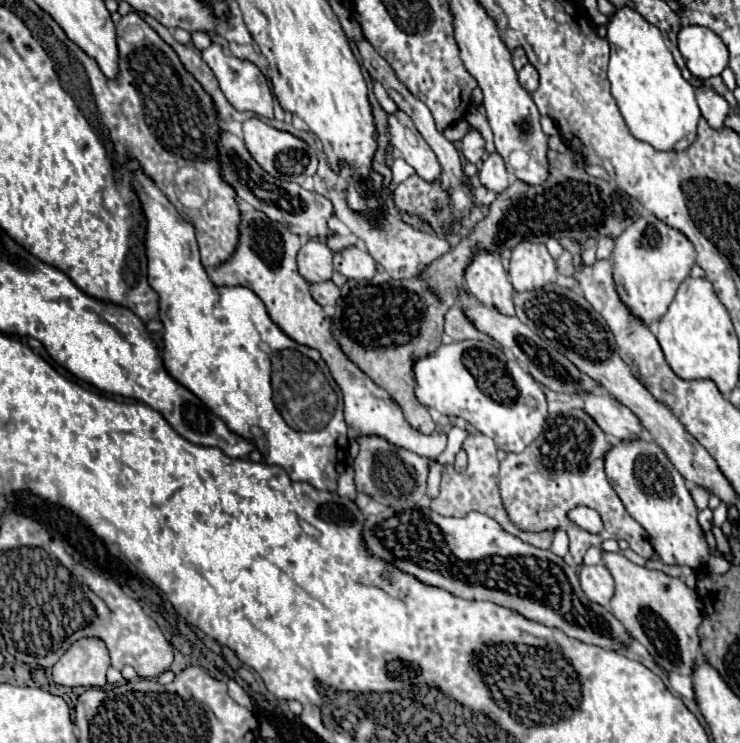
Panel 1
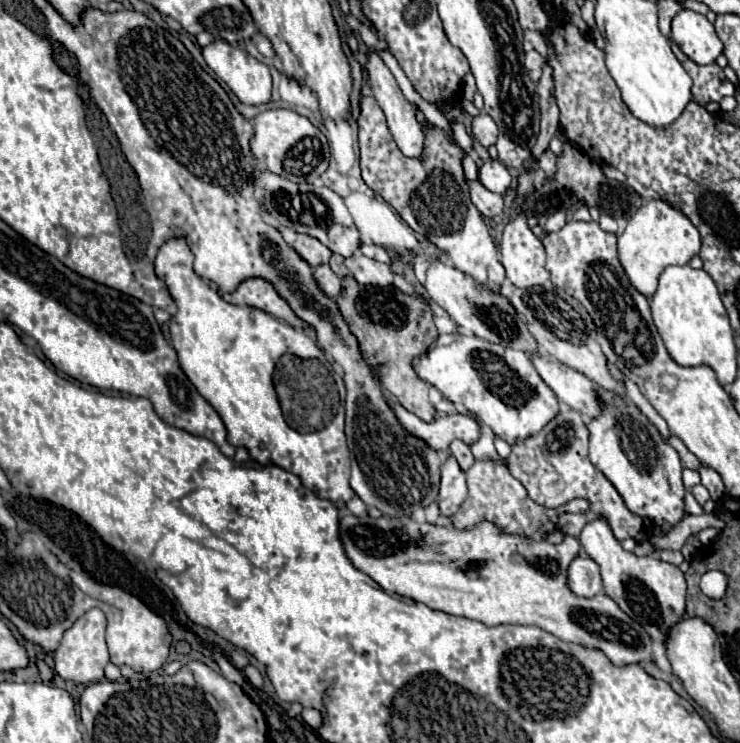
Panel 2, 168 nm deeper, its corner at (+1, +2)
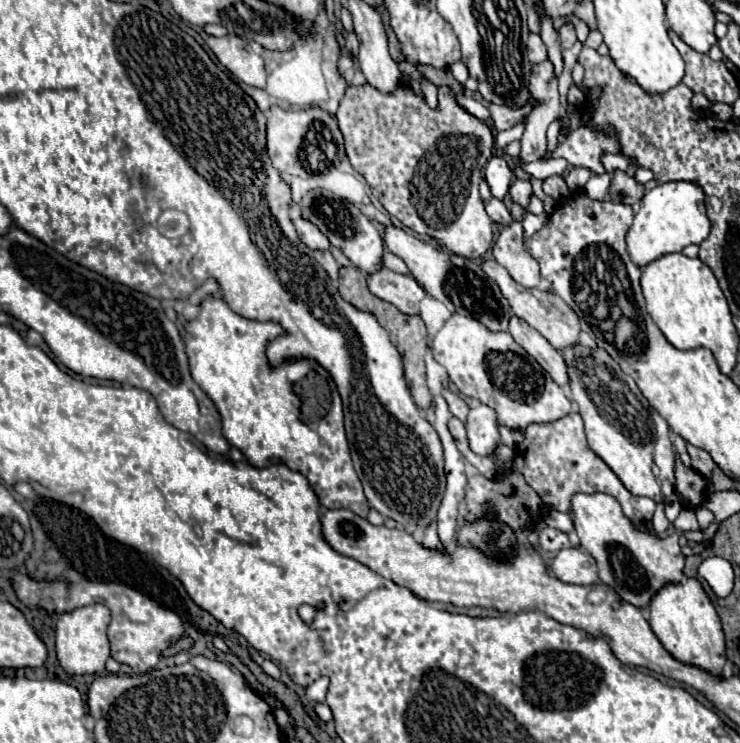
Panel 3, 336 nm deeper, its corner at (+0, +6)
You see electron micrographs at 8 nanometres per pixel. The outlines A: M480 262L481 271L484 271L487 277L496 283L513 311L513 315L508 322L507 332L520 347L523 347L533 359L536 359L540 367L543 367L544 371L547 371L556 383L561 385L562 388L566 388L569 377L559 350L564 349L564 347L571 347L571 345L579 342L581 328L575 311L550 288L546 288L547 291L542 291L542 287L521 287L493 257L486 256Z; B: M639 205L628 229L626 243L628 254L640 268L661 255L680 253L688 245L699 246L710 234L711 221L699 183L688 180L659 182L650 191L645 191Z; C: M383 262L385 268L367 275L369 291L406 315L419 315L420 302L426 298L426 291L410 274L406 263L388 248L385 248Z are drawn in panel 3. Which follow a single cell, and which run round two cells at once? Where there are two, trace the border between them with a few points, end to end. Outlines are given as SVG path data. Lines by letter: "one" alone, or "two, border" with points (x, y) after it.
A: two, border (513, 314), (525, 320), (558, 350)
B: one
C: two, border (385, 268), (387, 267), (402, 274), (409, 274)

